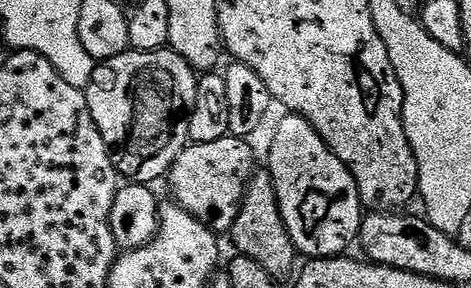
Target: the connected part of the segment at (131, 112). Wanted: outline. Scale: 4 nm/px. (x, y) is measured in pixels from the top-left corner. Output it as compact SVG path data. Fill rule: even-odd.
M129 49L129 51L122 53L118 57L103 60L103 62L97 66L96 72L92 75L90 85L86 89L88 108L94 117L94 125L98 125L98 129L102 133L106 145L111 149L112 163L116 167L117 172L119 172L125 180L145 185L155 184L155 179L163 180L165 176L167 176L168 170L174 165L174 161L177 157L184 152L185 147L189 146L190 140L188 134L190 133L190 113L194 113L197 78L197 72L193 71L191 65L189 65L177 51L171 49L165 49L163 51L134 51Z

